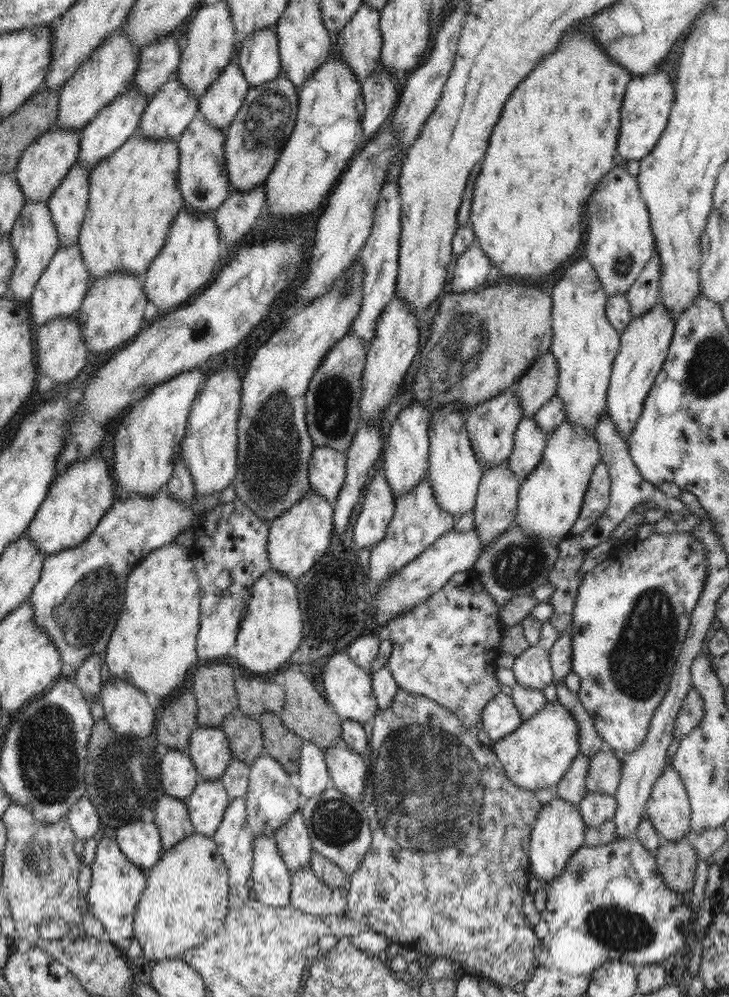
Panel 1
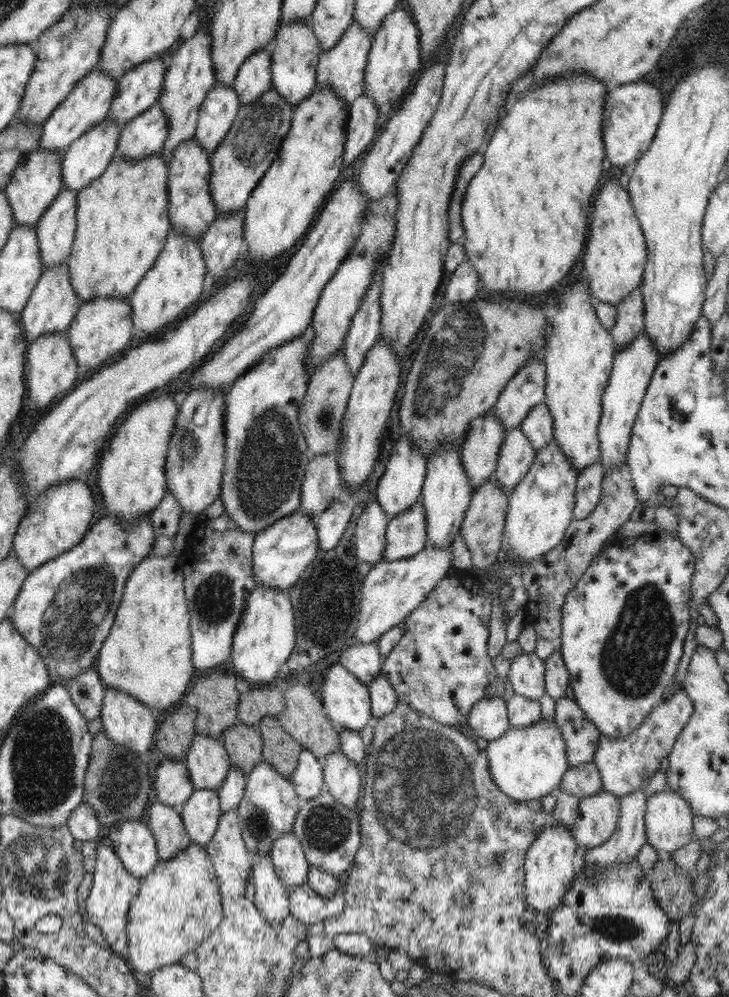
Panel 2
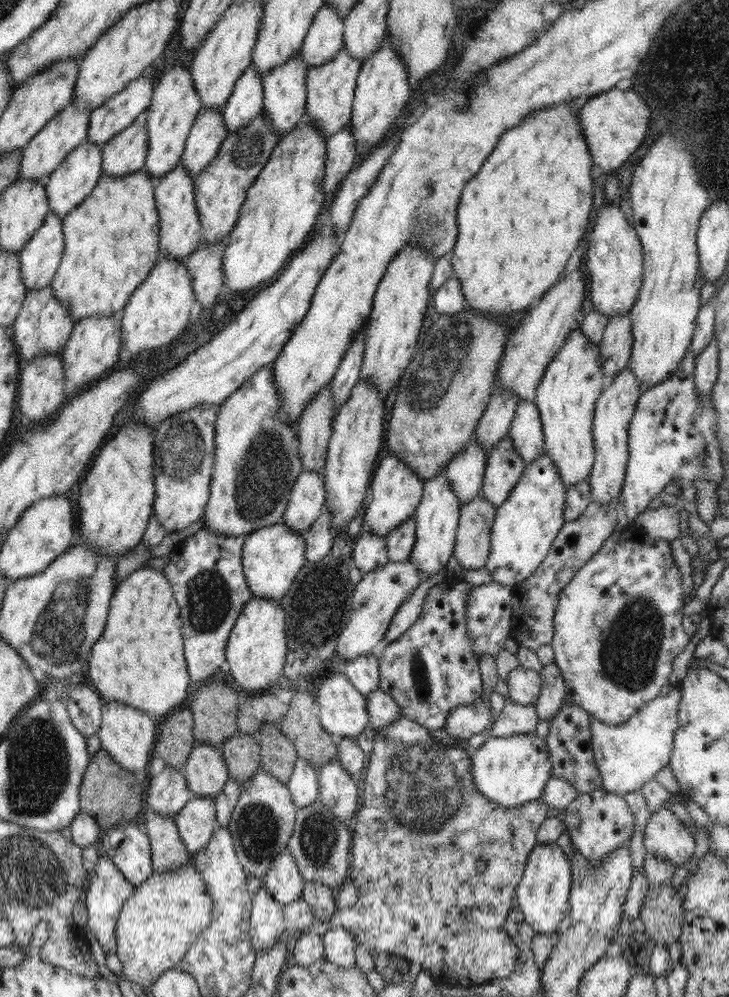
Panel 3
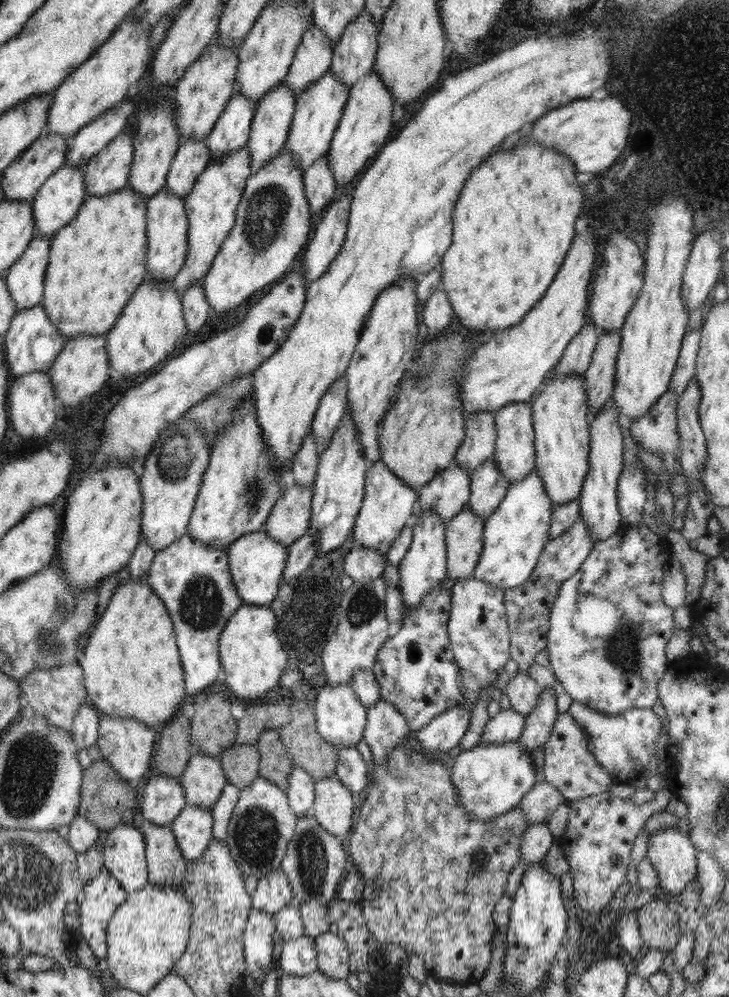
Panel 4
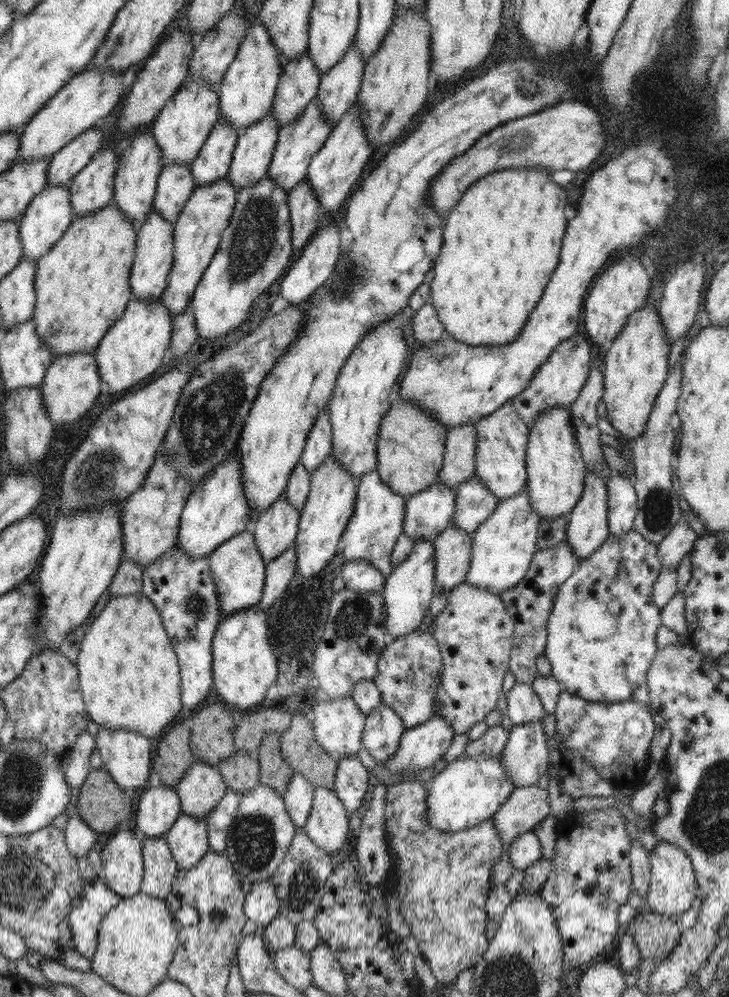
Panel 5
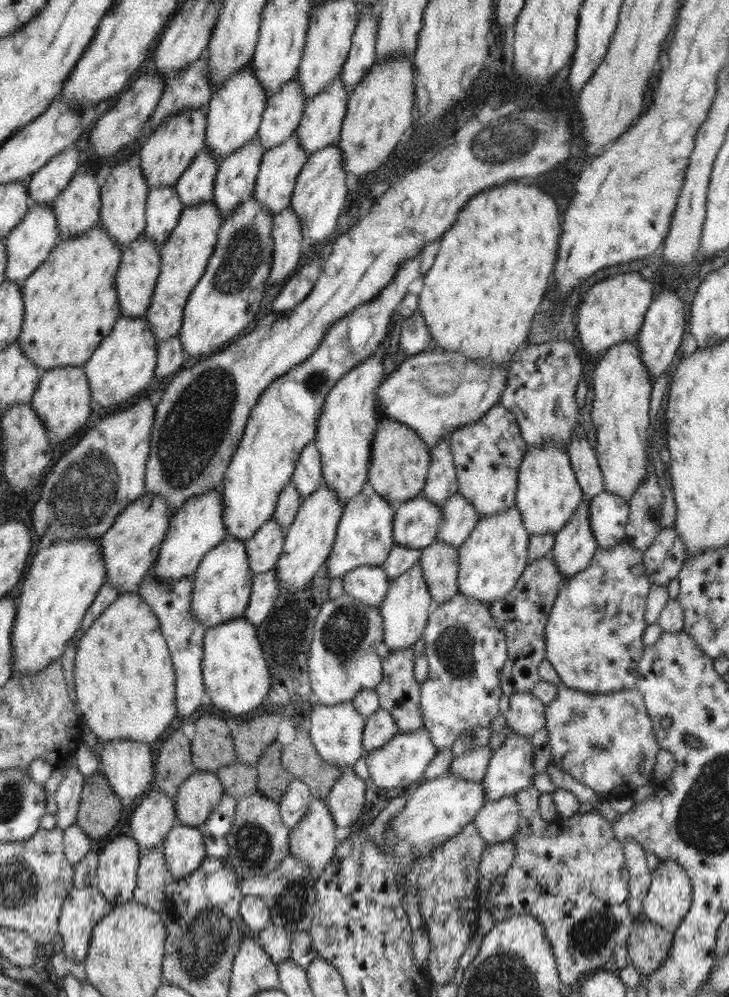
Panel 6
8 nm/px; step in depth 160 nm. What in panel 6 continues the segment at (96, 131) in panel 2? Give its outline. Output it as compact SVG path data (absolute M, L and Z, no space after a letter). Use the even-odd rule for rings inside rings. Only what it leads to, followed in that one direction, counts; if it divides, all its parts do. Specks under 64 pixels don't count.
M31 203L24 218L4 240L7 256L5 280L21 284L48 258L50 251L56 246L59 239L60 235L58 235L58 225L56 225L53 205Z

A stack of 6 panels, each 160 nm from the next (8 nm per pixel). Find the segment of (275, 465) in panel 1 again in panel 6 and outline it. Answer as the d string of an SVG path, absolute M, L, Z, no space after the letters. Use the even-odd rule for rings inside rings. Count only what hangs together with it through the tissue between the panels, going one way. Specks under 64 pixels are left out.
M220 488L193 496L175 509L169 518L170 526L151 569L153 576L163 584L172 584L194 573L202 557L228 536L222 513L223 500Z

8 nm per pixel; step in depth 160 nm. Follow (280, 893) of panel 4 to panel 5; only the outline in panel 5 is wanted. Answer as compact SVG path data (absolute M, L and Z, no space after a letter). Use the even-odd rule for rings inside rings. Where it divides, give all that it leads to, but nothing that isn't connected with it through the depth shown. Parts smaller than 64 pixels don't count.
M271 879L253 882L250 893L245 896L245 917L260 926L270 925L272 919L279 914L276 889Z

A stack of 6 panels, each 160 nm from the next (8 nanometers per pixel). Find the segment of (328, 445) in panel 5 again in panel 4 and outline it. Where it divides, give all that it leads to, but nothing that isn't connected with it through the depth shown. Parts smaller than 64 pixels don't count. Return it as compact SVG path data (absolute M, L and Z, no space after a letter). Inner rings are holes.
M343 374L332 383L332 386L320 399L312 421L311 432L313 432L320 453L328 447L337 427L343 421L347 402L347 382L345 374Z

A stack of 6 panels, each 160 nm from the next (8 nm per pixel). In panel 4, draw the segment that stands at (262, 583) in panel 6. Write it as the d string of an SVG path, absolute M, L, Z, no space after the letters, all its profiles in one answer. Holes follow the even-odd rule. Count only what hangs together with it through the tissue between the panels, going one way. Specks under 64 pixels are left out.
M307 532L287 549L288 556L281 574L282 582L300 576L308 566L311 566L312 558L316 556L319 547L313 534Z

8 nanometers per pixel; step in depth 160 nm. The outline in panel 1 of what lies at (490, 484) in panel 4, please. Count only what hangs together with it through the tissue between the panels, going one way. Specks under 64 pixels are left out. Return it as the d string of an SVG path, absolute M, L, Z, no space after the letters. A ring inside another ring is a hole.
M532 416L524 417L515 428L514 447L505 464L522 482L538 466L546 440L547 435Z

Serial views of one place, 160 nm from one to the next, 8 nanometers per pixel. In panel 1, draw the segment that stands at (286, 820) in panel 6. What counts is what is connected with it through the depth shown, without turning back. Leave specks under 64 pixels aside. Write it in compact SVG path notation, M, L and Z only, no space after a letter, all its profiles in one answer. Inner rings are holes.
M309 740L303 741L299 756L300 787L302 799L310 799L324 793L330 782L325 753Z

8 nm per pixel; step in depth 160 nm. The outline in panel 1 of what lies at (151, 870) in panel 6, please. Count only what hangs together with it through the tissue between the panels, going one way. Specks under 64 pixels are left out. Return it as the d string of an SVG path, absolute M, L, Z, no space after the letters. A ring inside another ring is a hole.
M165 793L156 803L154 824L159 830L163 851L194 833L185 800Z

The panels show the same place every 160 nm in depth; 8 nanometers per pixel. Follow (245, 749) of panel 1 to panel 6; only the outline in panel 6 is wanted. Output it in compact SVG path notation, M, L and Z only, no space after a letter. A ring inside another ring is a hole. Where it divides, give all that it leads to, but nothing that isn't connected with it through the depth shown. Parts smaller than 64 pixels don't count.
M237 761L232 766L218 769L216 775L224 787L224 793L236 800L258 792L256 767Z

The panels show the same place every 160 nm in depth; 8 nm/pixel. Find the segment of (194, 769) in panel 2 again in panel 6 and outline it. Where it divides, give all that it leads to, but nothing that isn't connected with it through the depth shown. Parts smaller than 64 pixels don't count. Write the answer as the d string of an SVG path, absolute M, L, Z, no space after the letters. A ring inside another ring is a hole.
M197 771L180 786L175 811L180 824L198 827L224 797L224 787L216 773Z

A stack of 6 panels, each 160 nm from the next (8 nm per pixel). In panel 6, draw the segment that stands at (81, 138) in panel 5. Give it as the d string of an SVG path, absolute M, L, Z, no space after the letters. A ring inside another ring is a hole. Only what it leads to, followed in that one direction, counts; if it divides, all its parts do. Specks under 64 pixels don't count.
M76 145L59 152L28 179L28 197L32 204L50 205L69 186L78 170L80 149Z

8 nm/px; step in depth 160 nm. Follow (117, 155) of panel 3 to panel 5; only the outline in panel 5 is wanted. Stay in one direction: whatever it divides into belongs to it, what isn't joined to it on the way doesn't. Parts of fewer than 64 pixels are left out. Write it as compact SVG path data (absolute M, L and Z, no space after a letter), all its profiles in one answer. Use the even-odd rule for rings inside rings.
M102 149L71 180L68 187L74 216L94 214L112 203L117 164L116 153L112 149Z

